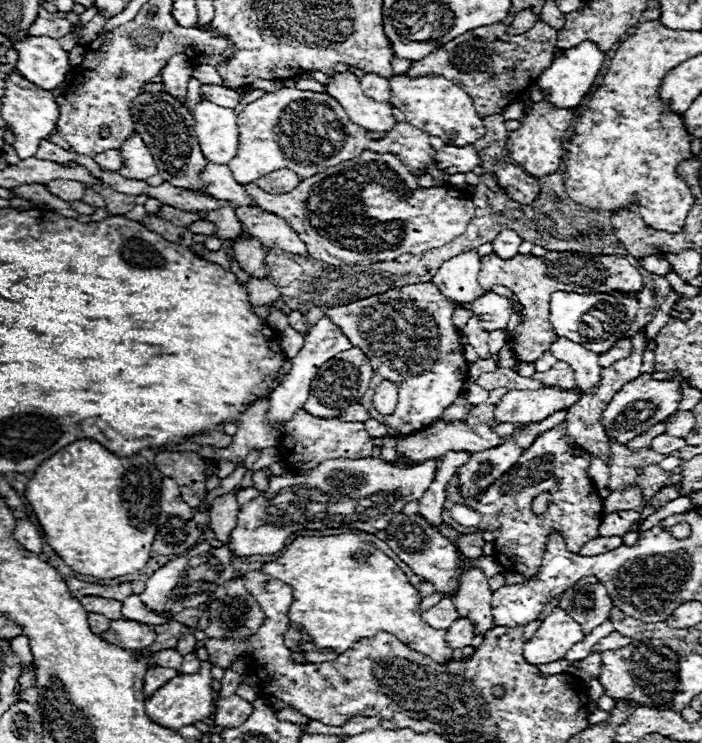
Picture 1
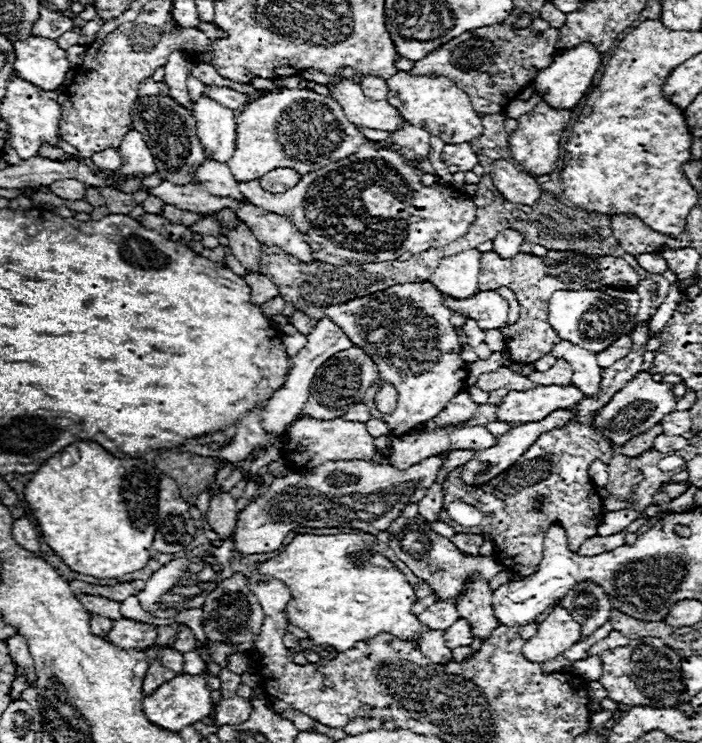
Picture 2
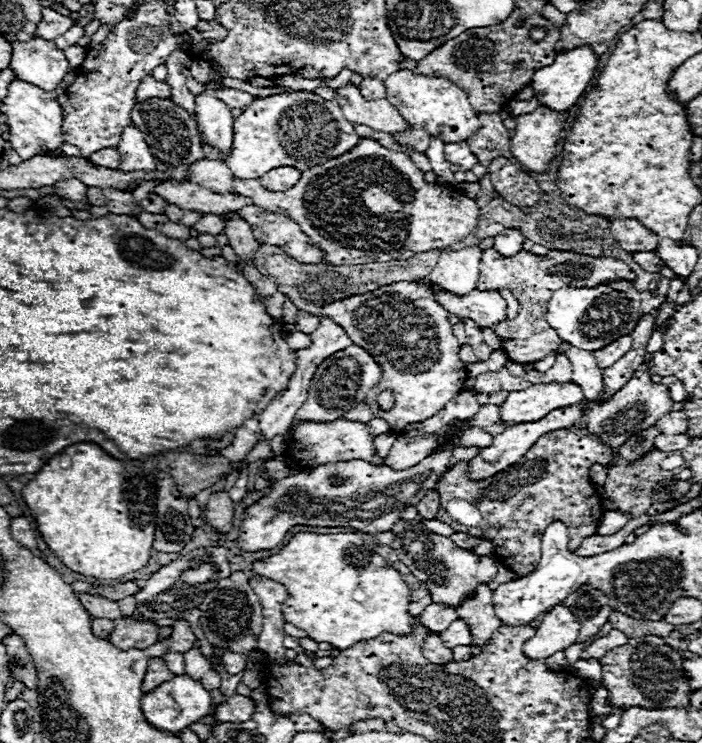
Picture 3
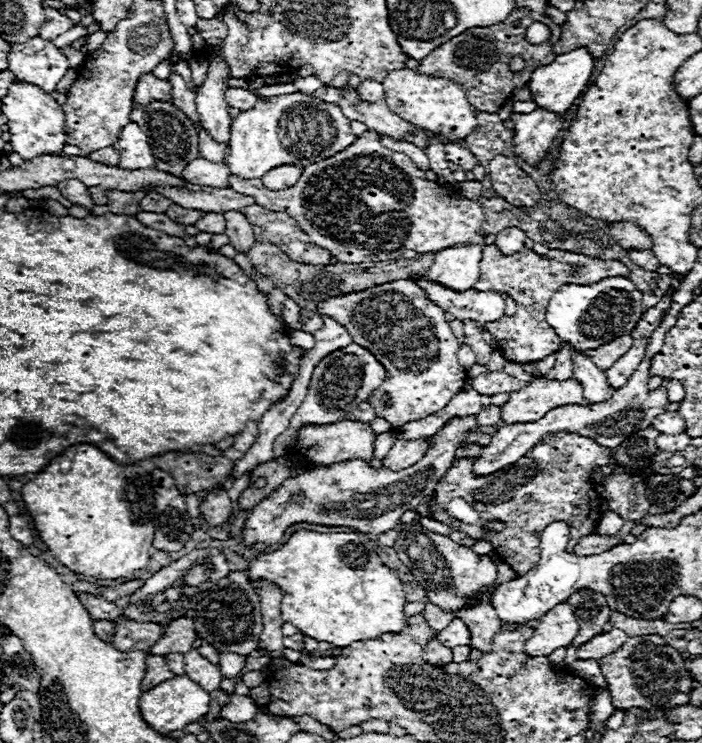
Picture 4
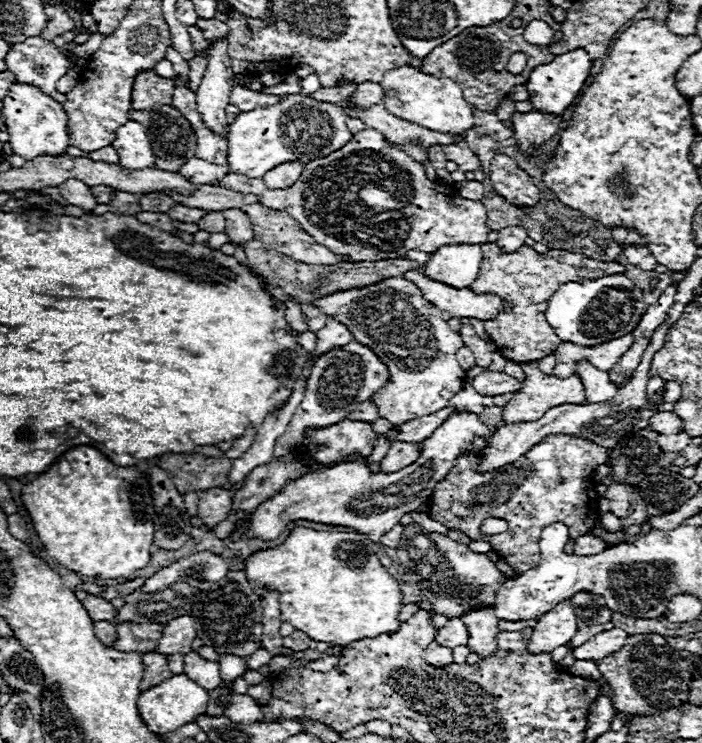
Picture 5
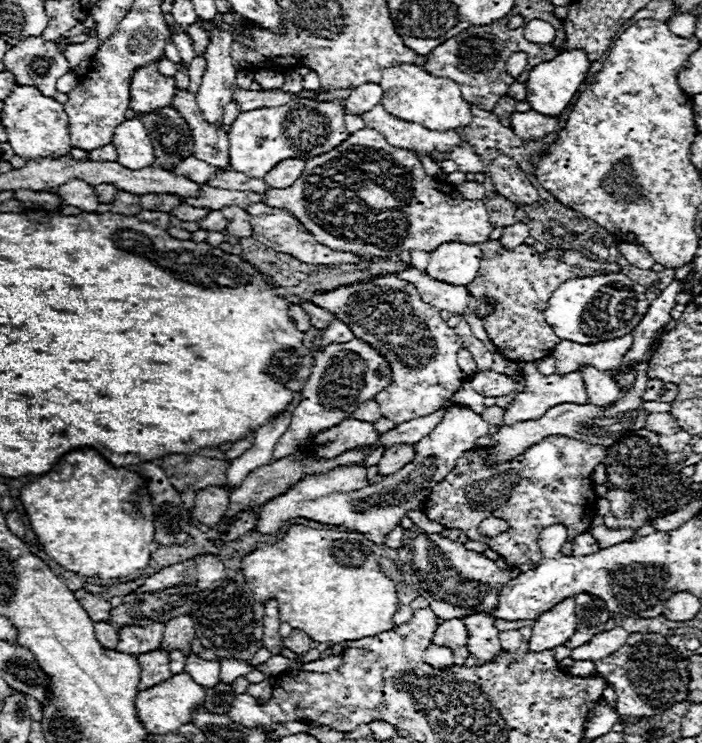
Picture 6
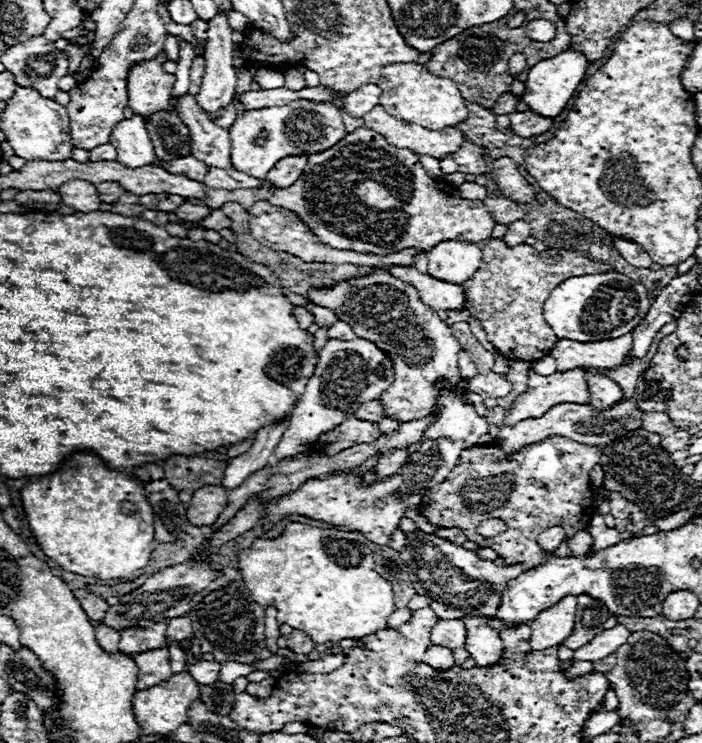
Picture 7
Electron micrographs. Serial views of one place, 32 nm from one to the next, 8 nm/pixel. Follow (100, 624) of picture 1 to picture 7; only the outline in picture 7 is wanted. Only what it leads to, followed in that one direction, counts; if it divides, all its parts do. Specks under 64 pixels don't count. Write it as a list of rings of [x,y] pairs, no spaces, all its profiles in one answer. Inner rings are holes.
[[[96,626],[96,640],[98,644],[110,652],[110,654],[118,654],[118,642],[120,642],[120,634],[116,630],[110,630],[110,626]]]

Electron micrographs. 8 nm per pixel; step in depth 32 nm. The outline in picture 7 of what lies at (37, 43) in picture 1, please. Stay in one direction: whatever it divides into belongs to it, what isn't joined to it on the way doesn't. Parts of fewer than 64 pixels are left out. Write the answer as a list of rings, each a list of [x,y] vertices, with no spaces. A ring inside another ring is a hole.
[[[34,36],[18,46],[10,46],[2,56],[2,64],[8,72],[14,74],[18,86],[36,88],[44,98],[54,98],[58,92],[58,80],[68,74],[68,58],[54,46],[54,42],[46,40],[44,36]]]

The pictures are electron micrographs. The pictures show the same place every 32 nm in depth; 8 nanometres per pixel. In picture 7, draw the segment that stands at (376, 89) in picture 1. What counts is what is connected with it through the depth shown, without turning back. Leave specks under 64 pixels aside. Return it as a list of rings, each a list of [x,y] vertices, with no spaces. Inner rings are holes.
[[[364,84],[346,96],[344,112],[348,112],[354,118],[362,118],[366,112],[370,112],[378,104],[380,94],[382,90],[376,84]]]

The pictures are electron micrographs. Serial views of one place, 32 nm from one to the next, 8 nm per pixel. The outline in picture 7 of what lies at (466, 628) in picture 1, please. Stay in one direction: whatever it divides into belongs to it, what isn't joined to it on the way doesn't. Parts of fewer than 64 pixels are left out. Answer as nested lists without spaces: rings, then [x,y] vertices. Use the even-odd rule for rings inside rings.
[[[438,620],[434,626],[434,632],[430,636],[432,644],[444,646],[444,648],[464,648],[466,646],[466,628],[462,620]]]

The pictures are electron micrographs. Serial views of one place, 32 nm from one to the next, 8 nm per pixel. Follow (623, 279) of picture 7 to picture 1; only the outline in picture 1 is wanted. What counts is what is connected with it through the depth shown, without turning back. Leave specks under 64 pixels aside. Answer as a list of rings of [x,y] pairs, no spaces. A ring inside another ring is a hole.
[[[554,292],[550,298],[550,324],[558,336],[570,338],[586,346],[596,354],[608,352],[620,338],[624,338],[638,310],[638,300],[634,296],[620,294],[574,294],[574,292]]]

